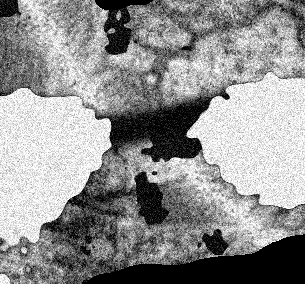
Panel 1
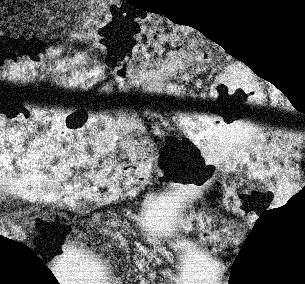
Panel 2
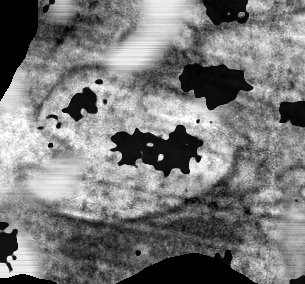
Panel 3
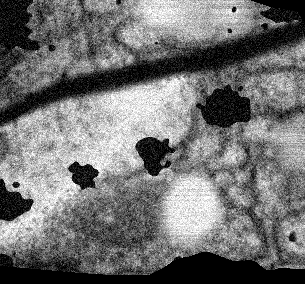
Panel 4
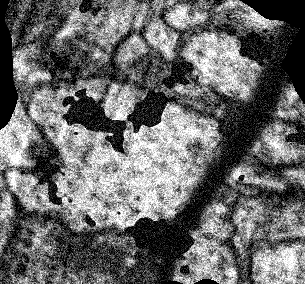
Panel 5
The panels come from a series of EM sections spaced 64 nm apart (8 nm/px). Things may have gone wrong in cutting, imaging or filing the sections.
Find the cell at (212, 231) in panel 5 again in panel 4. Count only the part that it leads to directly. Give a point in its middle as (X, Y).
(242, 197)

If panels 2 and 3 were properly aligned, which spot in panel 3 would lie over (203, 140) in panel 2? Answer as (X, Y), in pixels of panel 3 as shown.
(260, 88)

